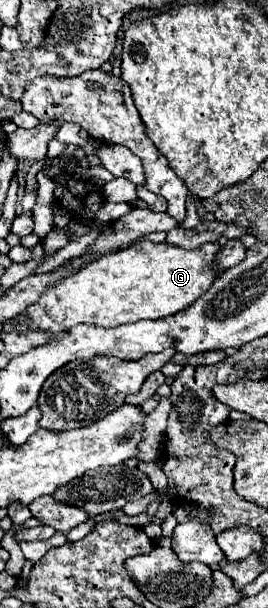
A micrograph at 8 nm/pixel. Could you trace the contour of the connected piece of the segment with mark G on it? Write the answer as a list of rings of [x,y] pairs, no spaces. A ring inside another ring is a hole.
[[[140,242],[136,246],[124,248],[116,254],[106,254],[94,262],[88,262],[84,270],[78,270],[76,274],[70,274],[68,278],[60,278],[60,282],[54,282],[40,294],[38,302],[28,306],[24,316],[28,318],[28,328],[30,330],[44,330],[50,334],[62,334],[70,330],[76,324],[92,324],[100,328],[114,328],[120,324],[128,322],[138,322],[144,318],[158,320],[164,316],[172,316],[184,308],[188,308],[198,296],[202,296],[214,278],[218,274],[212,272],[210,264],[216,256],[220,246],[214,244],[204,244],[196,250],[184,250],[178,246],[166,246],[166,244],[154,244],[154,242]]]

